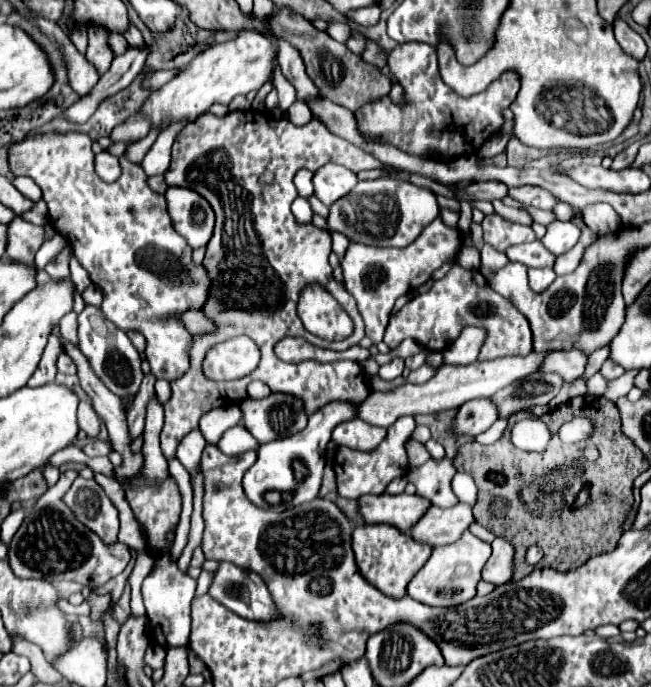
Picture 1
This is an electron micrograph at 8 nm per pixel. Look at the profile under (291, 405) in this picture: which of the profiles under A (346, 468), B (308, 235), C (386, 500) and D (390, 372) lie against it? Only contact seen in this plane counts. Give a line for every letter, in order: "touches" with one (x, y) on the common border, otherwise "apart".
A: apart
B: touches (294, 396)
C: apart
D: apart

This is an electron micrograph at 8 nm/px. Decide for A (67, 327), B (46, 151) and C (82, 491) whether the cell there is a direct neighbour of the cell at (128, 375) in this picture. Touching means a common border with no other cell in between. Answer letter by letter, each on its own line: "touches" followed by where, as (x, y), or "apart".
A: touches (77, 329)
B: touches (110, 320)
C: apart

